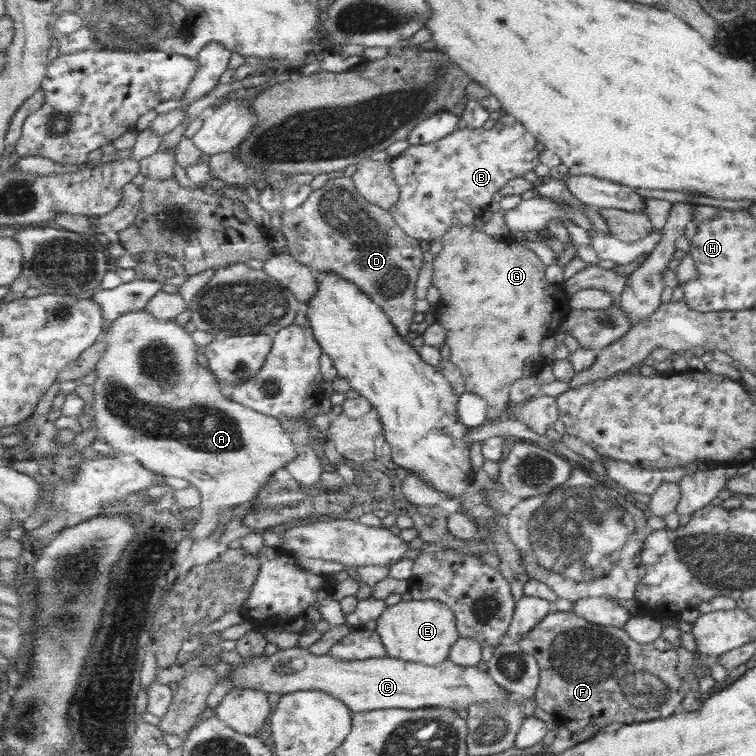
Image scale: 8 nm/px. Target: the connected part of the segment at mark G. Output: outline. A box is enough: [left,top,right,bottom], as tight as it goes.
[432,226,569,422]

